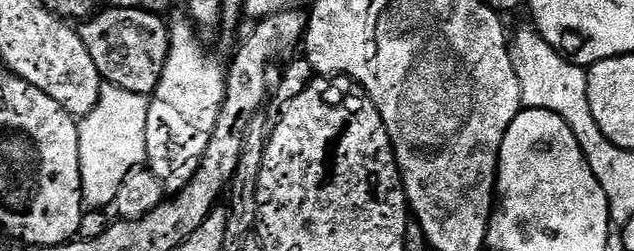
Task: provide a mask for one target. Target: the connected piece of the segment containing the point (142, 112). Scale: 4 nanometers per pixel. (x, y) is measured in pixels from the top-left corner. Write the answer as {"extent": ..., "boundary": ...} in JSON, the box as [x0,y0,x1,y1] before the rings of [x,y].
{"extent":[78,85,150,208],"boundary":[[[103,85],[102,95],[92,112],[78,122],[78,147],[80,148],[80,176],[82,200],[90,208],[110,208],[120,192],[120,184],[146,162],[146,129],[150,98],[144,94],[126,91],[122,87]]]}

